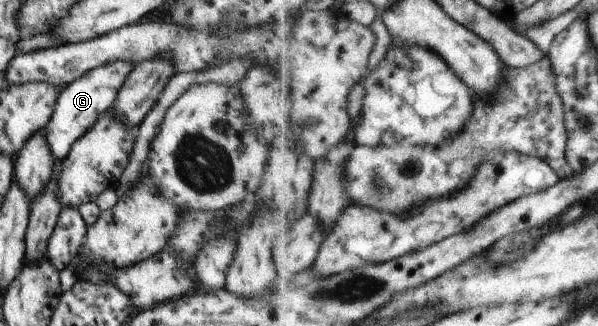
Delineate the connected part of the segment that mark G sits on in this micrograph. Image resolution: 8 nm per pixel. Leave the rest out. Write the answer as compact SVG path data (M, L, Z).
M110 61L91 68L85 75L73 80L60 90L51 117L45 124L47 147L50 149L54 161L58 159L62 162L70 145L79 139L100 115L109 110L131 68L130 61Z

